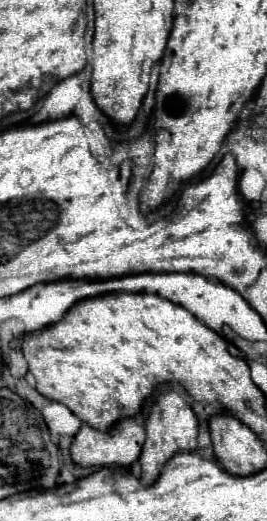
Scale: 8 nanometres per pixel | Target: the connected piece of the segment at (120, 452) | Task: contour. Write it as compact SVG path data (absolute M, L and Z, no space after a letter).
M128 416L118 426L114 426L110 432L102 432L102 430L92 428L90 424L82 424L80 430L74 434L70 454L72 454L74 462L78 462L82 466L102 466L102 464L128 466L138 458L144 440L146 440L146 432L136 416Z

